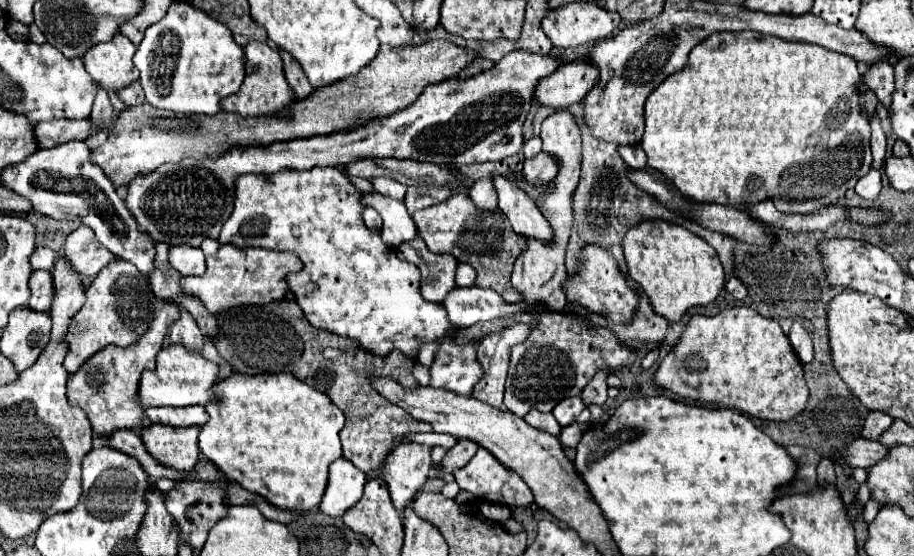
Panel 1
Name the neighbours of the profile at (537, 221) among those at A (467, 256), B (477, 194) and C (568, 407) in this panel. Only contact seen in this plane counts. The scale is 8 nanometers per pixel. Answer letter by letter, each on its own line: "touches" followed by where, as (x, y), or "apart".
A: touches (511, 225)
B: touches (496, 193)
C: apart

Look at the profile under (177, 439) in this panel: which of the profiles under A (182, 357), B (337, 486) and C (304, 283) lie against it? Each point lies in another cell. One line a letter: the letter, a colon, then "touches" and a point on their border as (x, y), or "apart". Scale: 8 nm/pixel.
A: apart
B: touches (197, 442)
C: apart

